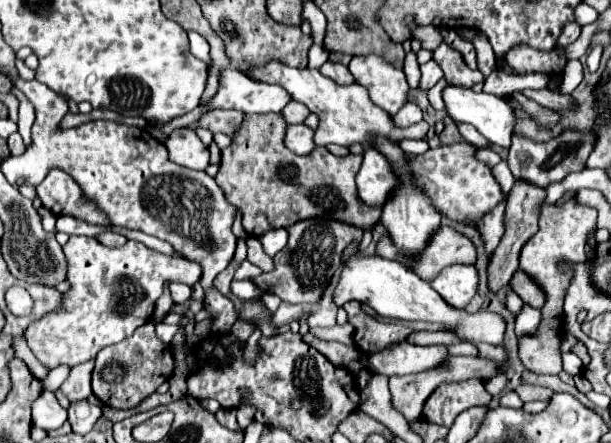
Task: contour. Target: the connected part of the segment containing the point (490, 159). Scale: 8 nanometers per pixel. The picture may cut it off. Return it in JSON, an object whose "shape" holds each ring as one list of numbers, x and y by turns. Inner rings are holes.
{"shape":[[490,148,478,149,476,157,479,161,485,163,489,168,494,167,501,161,500,156]]}

